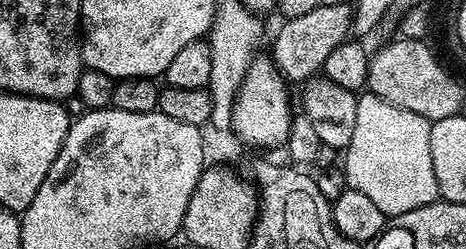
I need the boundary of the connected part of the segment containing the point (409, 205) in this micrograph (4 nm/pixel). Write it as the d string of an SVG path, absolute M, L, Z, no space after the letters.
M364 92L356 99L358 104L358 117L354 119L354 136L350 136L350 144L343 151L342 167L347 185L353 190L362 192L362 196L368 197L374 210L381 210L385 216L395 216L402 212L410 212L416 208L416 114L407 111L406 108L395 106L385 99L371 92Z

